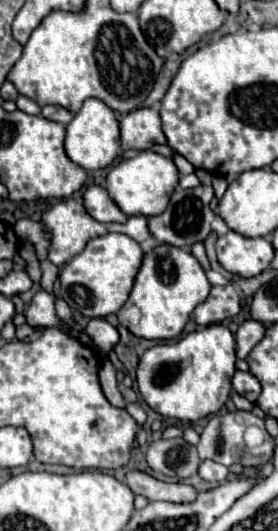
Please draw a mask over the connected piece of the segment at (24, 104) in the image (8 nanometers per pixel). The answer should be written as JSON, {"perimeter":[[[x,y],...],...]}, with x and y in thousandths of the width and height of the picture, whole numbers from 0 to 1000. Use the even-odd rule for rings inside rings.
{"perimeter":[[[72,179],[72,183],[58,186],[58,198],[65,198],[72,209],[86,209],[86,213],[101,213],[101,217],[144,217],[144,202],[137,202],[115,186],[101,186],[101,183],[86,183],[86,179]]]}

